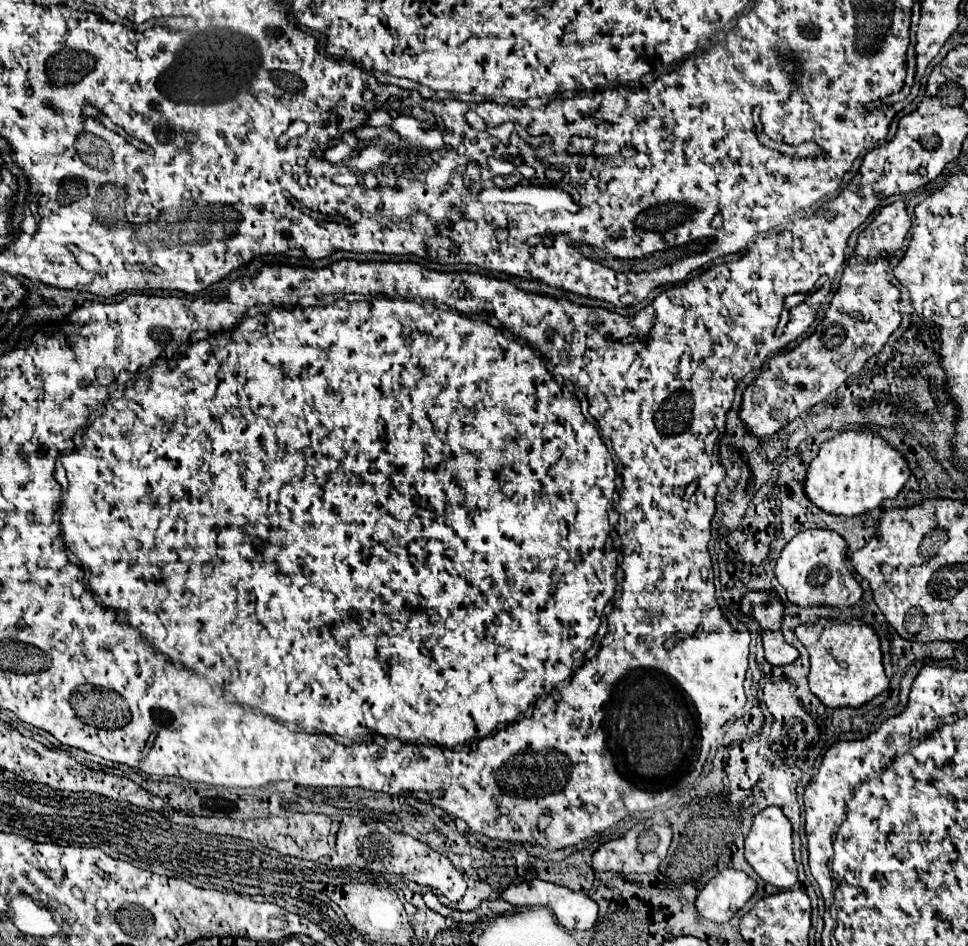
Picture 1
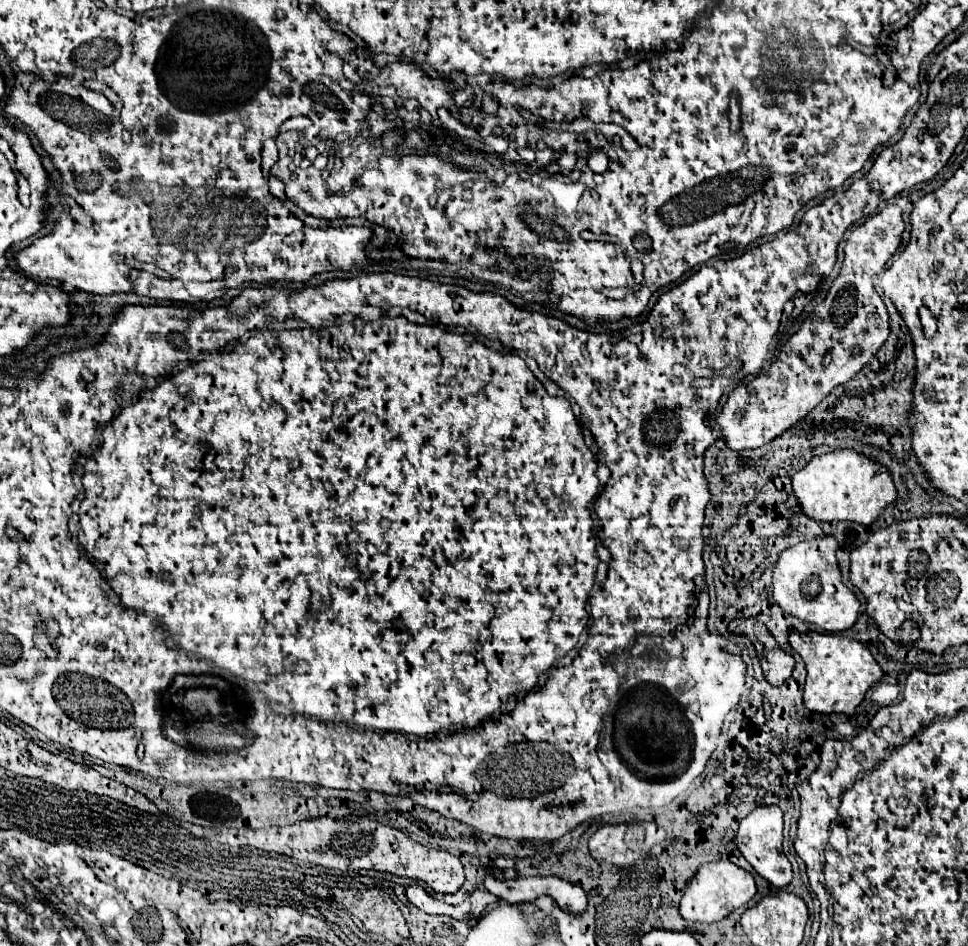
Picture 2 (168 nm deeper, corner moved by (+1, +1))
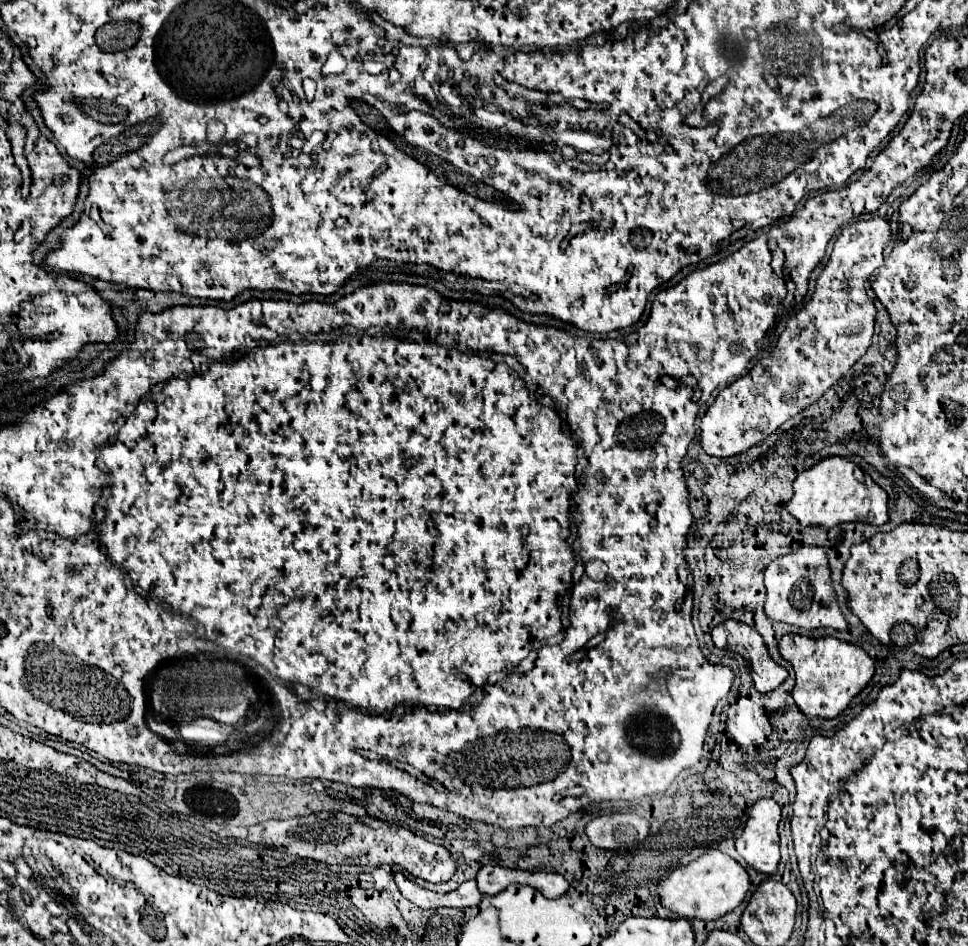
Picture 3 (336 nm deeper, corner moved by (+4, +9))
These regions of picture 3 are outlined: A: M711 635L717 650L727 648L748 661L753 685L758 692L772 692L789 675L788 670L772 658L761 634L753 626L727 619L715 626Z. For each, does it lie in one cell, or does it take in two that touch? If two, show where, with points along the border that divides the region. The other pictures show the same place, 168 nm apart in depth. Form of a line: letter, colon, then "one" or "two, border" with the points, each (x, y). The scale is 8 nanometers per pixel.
A: one

